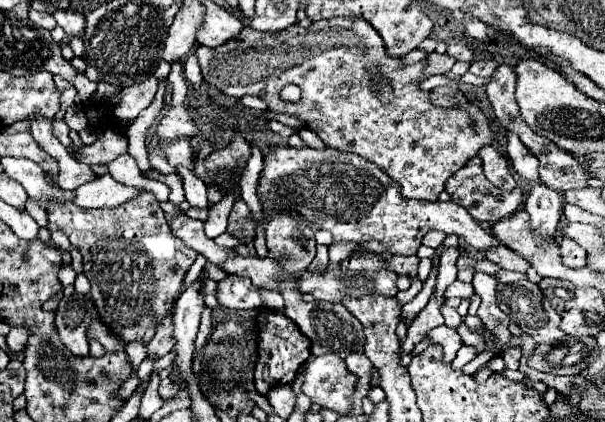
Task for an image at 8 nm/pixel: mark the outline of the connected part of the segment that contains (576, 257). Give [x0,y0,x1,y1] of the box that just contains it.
[560,237,586,267]

